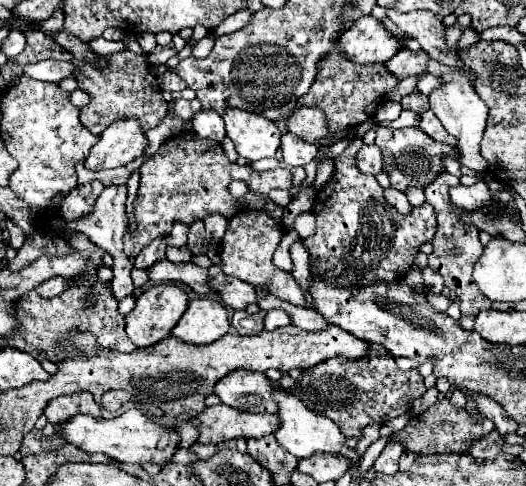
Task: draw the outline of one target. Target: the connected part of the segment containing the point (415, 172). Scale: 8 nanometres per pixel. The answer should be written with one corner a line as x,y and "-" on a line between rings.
375,126
377,138
375,144
383,150
383,160
385,160
385,168
383,172
389,176
391,186
395,190
407,190
409,186
415,188
425,188
427,182
435,180
435,176
439,172
443,172
443,164
441,158
443,156
453,156
455,158
455,148
451,148
449,144
441,144
435,142
433,138
429,138
421,128
403,128
403,130
393,130
393,128
385,128
385,126

